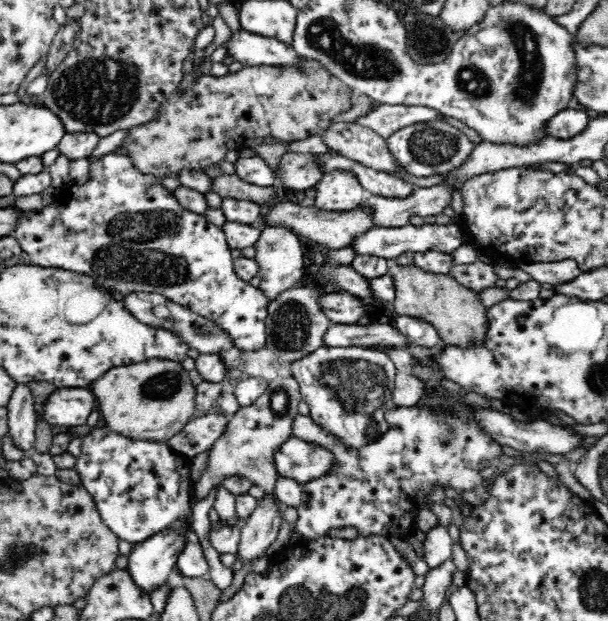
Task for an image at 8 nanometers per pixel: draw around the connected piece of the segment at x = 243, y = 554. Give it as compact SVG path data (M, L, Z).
M264 495L258 500L258 507L242 521L237 557L241 562L256 561L266 554L266 549L276 541L282 520L277 505Z

